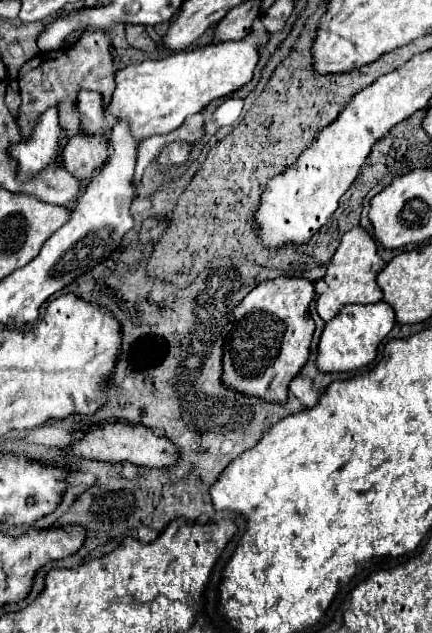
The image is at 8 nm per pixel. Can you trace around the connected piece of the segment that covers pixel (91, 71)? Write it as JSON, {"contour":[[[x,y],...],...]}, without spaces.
{"contour":[[[85,31],[79,41],[75,41],[71,47],[63,47],[57,51],[47,51],[35,55],[31,61],[27,61],[19,71],[19,89],[21,89],[21,107],[17,115],[19,131],[23,139],[29,139],[33,135],[35,121],[49,109],[59,109],[59,125],[63,127],[63,141],[59,141],[59,149],[55,155],[55,163],[61,165],[63,161],[63,149],[71,137],[75,137],[81,131],[79,125],[79,113],[75,109],[75,99],[79,89],[97,91],[103,97],[103,105],[107,107],[107,101],[111,101],[111,95],[115,91],[115,73],[117,67],[113,63],[111,55],[111,37],[105,31]]]}

